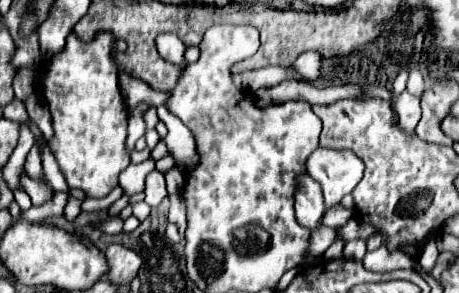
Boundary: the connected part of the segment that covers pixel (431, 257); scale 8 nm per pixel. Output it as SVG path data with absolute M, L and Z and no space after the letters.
M429 239L429 241L425 243L425 247L423 247L423 253L421 253L421 257L419 257L419 263L421 263L421 267L423 267L425 271L429 271L429 269L435 265L435 259L437 259L437 255L439 255L439 251L437 251L437 247L435 247L435 241L433 241L433 239Z

